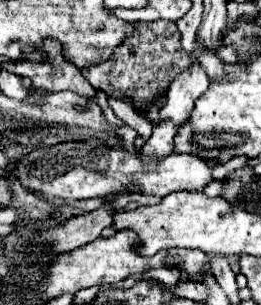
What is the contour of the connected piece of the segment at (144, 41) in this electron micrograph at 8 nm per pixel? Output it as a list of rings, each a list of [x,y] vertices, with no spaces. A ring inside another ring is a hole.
[[[158,19],[152,23],[136,23],[134,33],[126,37],[122,45],[118,45],[110,61],[82,69],[82,73],[96,91],[104,91],[108,97],[120,99],[138,109],[142,101],[150,101],[150,97],[158,97],[162,89],[168,89],[172,77],[176,77],[188,65],[188,53],[180,45],[180,31],[176,23]]]

